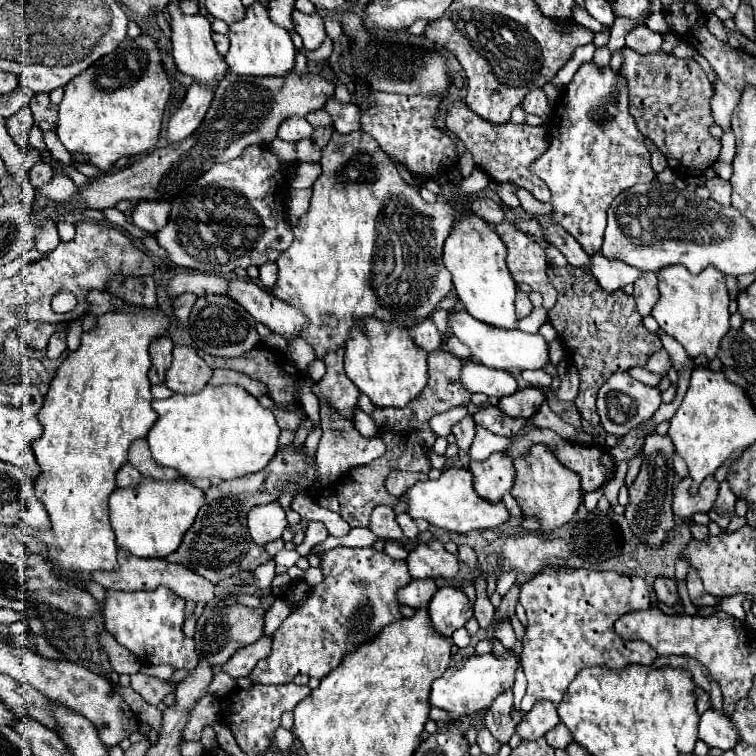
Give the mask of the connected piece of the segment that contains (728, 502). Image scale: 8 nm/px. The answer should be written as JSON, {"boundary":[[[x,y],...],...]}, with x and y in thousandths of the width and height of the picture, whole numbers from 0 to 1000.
{"boundary":[[[962,635],[954,638],[954,646],[951,646],[951,656],[948,661],[943,664],[943,672],[935,677],[938,685],[951,696],[951,698],[962,698],[962,693],[967,690],[967,685],[972,683],[972,661],[975,656],[970,653],[967,643]]]}

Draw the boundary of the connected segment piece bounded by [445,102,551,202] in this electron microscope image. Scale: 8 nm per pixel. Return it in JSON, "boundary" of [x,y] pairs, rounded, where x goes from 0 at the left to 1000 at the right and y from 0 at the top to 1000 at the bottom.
{"boundary":[[[604,135],[594,143],[591,148],[591,175],[602,177],[615,196],[623,201],[628,217],[639,220],[639,225],[644,228],[644,233],[655,241],[681,241],[687,249],[700,251],[710,265],[716,267],[729,267],[729,254],[721,246],[718,238],[713,238],[700,220],[726,196],[726,172],[724,169],[705,169],[700,164],[649,164],[639,156],[634,156],[631,151],[626,151],[618,138]]]}

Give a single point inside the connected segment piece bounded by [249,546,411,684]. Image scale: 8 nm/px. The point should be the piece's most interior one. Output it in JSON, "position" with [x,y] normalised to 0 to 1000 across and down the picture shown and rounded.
{"position":[472,791]}

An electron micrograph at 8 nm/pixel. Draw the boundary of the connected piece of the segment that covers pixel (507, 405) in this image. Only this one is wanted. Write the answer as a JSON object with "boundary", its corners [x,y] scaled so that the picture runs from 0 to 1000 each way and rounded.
{"boundary":[[[708,511],[684,516],[676,524],[668,524],[660,529],[660,542],[668,545],[676,553],[702,553],[710,540],[721,532],[724,521]]]}

